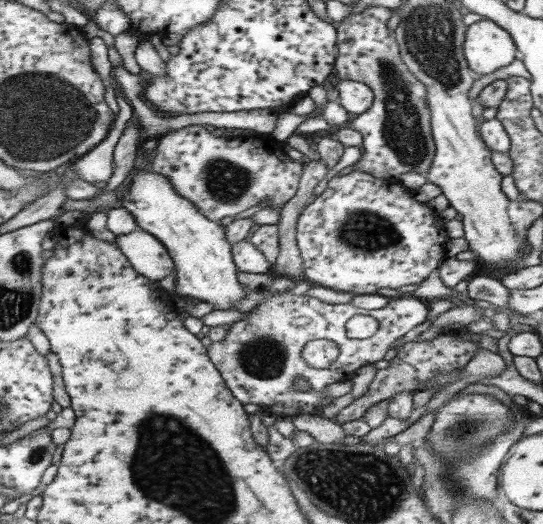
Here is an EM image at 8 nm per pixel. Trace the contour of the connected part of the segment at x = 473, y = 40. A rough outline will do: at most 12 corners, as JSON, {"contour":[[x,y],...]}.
{"contour":[[481,18],[466,27],[463,55],[478,75],[517,57],[512,37]]}

